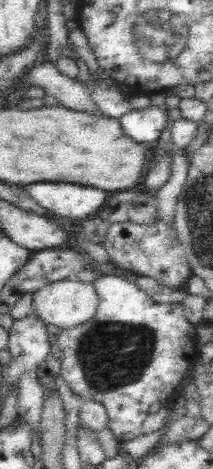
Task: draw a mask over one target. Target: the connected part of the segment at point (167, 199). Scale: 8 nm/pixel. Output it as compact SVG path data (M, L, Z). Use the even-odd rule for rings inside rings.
M174 149L170 179L154 194L157 198L156 209L158 209L158 214L161 220L170 226L173 224L178 194L186 183L190 162L191 160L188 160L182 153L182 149Z

